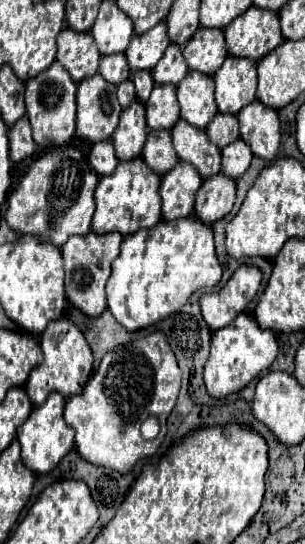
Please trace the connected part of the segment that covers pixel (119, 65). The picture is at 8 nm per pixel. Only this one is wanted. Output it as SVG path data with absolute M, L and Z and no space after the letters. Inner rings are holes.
M111 54L111 56L101 56L99 64L99 74L111 82L111 84L121 84L131 76L131 70L127 66L125 54Z

